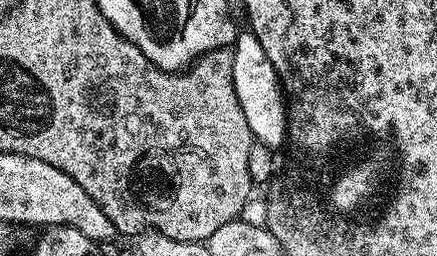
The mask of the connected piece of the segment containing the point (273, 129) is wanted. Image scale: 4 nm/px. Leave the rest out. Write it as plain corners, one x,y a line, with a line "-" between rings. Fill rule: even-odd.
238,32
231,48
235,55
235,95
239,95
239,107
243,107
243,116
253,132
254,142
261,142
274,151
280,150
281,141
283,145
287,137
287,102
275,67
271,67
267,51
259,47
259,39
255,39
253,33

